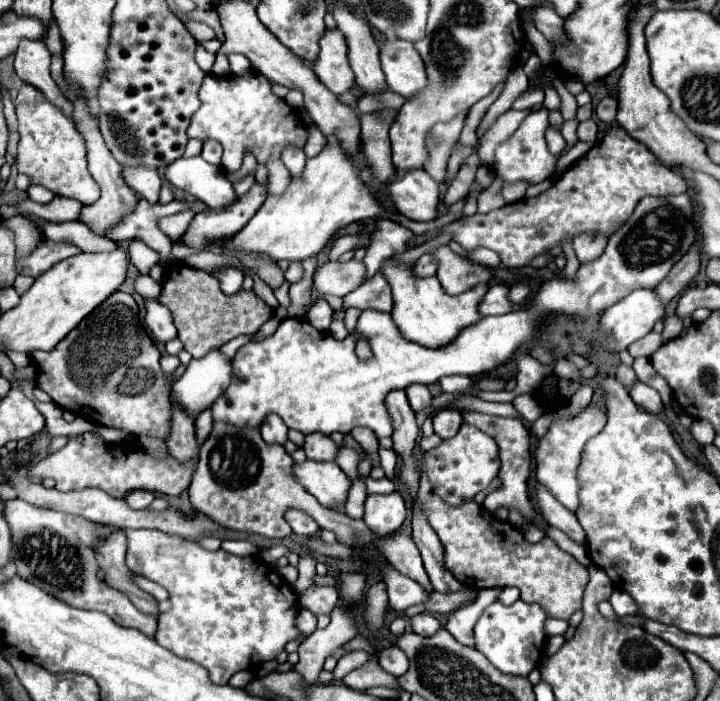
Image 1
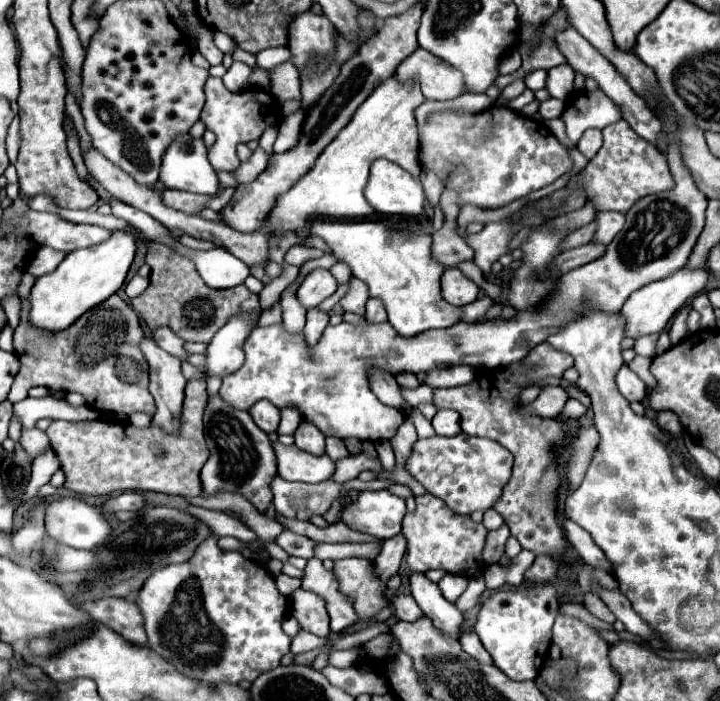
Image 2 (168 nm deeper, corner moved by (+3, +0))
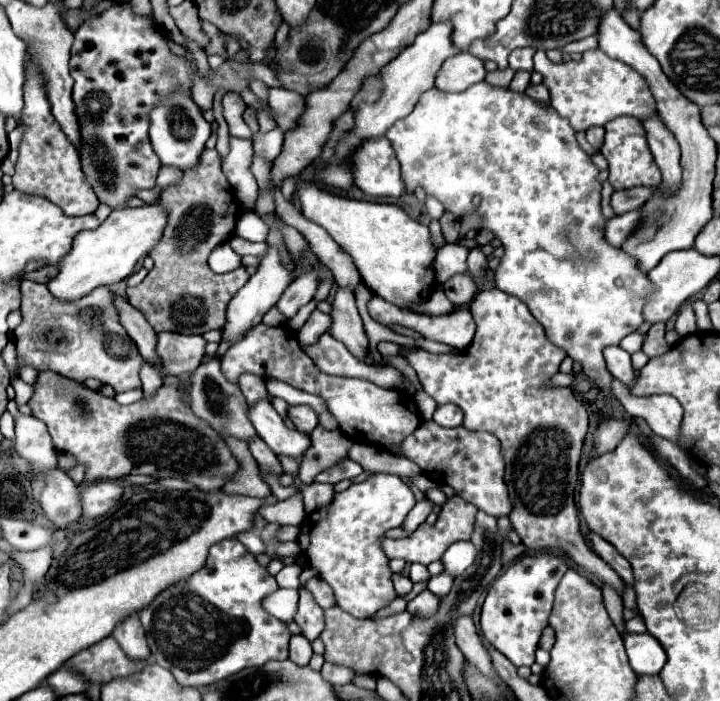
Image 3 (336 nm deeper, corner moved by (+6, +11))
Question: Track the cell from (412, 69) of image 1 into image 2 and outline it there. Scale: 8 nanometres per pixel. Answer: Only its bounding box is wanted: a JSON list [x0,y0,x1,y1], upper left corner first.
[397,49,467,101]

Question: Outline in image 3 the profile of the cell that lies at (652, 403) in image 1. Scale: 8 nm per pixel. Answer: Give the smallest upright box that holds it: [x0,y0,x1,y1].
[604,346,634,384]

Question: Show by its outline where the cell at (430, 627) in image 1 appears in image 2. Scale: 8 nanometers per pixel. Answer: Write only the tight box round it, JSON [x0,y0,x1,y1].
[393,595,423,621]

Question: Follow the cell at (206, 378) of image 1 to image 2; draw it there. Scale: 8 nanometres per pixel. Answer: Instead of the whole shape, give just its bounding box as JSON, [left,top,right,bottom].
[205,311,261,375]

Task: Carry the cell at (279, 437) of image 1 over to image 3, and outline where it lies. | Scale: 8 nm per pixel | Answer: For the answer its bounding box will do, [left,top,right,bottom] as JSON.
[238,374,268,406]

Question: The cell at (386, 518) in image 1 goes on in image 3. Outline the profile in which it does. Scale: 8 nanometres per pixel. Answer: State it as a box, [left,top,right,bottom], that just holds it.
[298,474,414,618]

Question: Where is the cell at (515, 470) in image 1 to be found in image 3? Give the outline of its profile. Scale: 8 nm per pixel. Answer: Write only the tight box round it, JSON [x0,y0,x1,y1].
[406,288,624,594]

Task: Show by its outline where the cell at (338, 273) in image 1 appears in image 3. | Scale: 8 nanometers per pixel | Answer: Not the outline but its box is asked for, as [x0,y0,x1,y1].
[278,270,318,318]

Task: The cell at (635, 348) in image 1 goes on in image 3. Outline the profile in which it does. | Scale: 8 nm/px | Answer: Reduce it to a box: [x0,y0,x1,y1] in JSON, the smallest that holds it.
[642,322,668,358]

